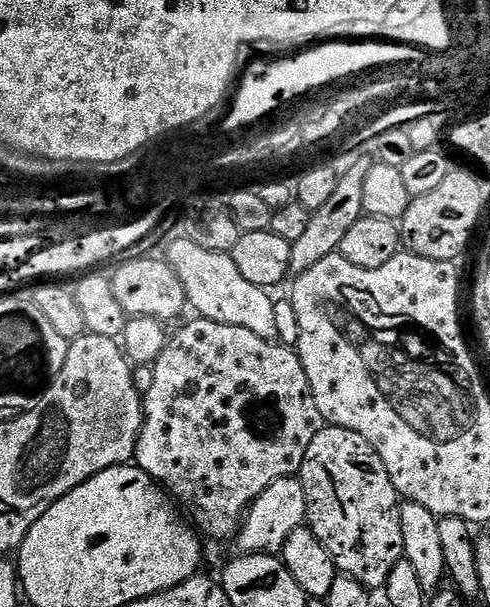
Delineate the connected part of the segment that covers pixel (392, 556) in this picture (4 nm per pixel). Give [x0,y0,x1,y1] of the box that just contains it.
[299,427,404,590]

